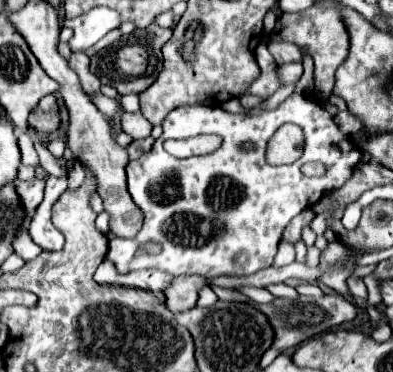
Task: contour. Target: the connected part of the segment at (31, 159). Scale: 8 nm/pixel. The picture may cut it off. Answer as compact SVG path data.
M19 134L19 148L21 148L21 160L27 166L33 166L39 170L39 156L35 152L33 140L27 134Z

